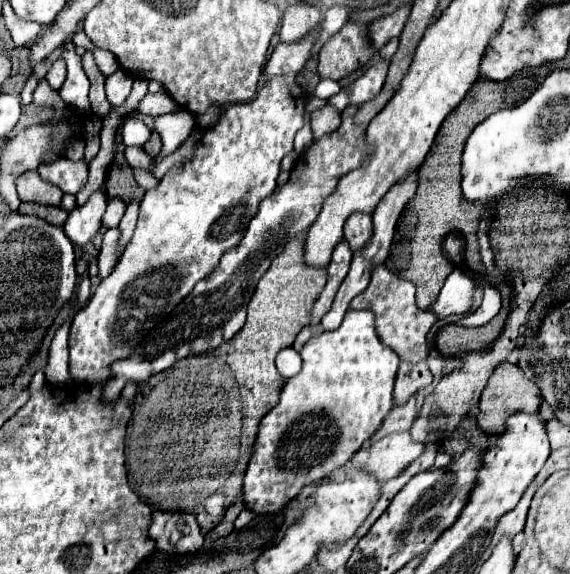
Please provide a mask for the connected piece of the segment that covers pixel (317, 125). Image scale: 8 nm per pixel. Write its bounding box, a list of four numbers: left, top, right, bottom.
[309,105,341,139]

